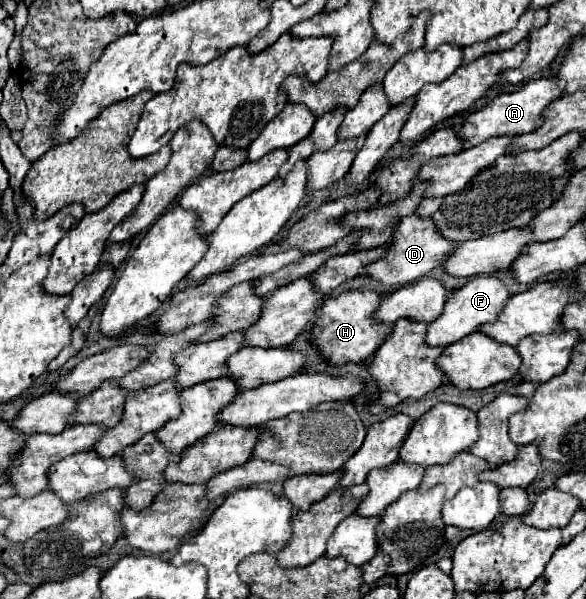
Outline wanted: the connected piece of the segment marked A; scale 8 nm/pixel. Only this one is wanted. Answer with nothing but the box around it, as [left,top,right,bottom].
[456,78,564,146]

